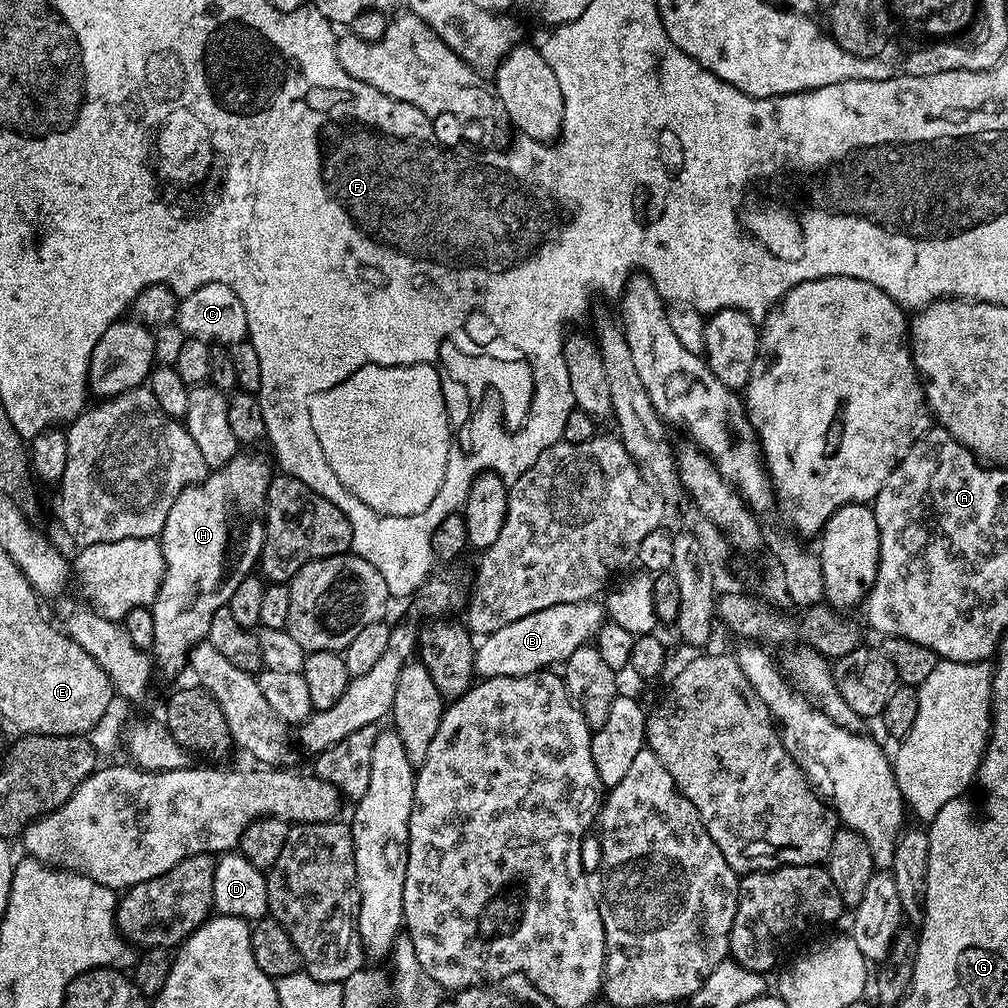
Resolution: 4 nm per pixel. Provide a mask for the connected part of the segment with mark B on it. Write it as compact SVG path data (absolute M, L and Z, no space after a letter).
M596 598L566 602L538 610L538 614L526 614L526 618L518 618L518 622L510 622L510 626L502 626L502 630L494 630L479 641L475 649L475 675L480 678L525 676L563 665L570 654L574 654L574 650L595 641L605 622L605 605Z

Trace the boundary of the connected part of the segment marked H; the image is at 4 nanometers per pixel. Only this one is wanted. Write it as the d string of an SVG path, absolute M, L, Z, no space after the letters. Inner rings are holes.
M237 454L226 466L209 471L207 478L201 484L191 484L189 488L182 490L182 494L178 494L174 506L170 506L170 514L166 514L166 526L161 530L158 537L160 549L164 555L164 580L160 584L156 601L150 606L152 617L154 618L154 642L152 643L150 652L154 657L155 667L159 671L161 668L168 676L174 675L180 667L185 667L188 664L188 653L192 651L195 644L207 641L211 618L214 616L214 612L219 607L227 605L228 599L234 594L234 590L238 590L238 586L247 576L253 575L255 568L252 567L255 566L256 560L258 564L258 561L261 559L264 551L264 521L268 511L268 488L272 484L274 475L273 465L269 464L260 456Z

